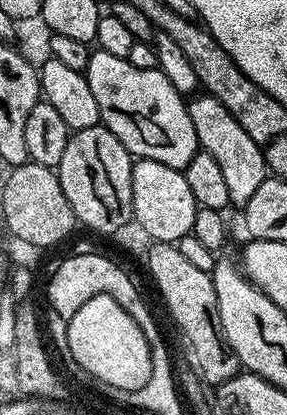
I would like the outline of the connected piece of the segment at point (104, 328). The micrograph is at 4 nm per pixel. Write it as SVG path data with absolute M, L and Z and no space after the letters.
M107 292L88 298L88 302L84 302L84 306L76 310L76 314L69 316L66 320L66 337L72 358L76 358L78 365L99 384L116 386L120 393L130 393L148 386L148 378L152 378L152 354L148 350L144 330L140 330L140 326L132 322L132 314L128 314L128 310L124 310L124 306L120 306L120 302L116 302L116 298L112 298Z

